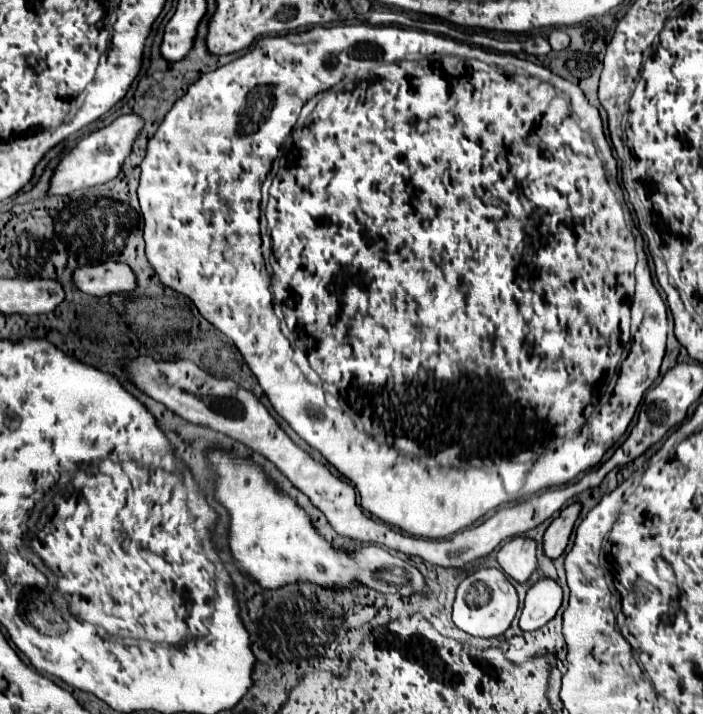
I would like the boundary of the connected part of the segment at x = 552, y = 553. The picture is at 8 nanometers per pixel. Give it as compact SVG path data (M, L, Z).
M572 502L568 508L564 508L558 514L558 518L546 530L546 534L544 534L544 552L550 558L558 558L564 552L564 548L568 544L568 538L572 534L574 522L580 516L580 510L582 510L582 504L580 502Z

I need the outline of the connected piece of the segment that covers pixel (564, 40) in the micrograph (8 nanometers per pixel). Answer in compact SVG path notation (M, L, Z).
M552 30L552 34L548 36L548 42L550 42L552 50L564 50L564 48L568 48L570 38L564 30Z

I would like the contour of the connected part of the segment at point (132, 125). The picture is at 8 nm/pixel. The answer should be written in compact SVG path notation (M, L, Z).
M132 112L132 114L124 114L124 116L116 118L112 124L108 124L108 126L92 132L88 138L80 140L68 152L68 156L64 156L60 160L60 166L56 168L56 174L52 176L52 182L50 182L50 194L70 194L76 190L92 188L92 186L114 180L120 174L126 160L132 156L134 142L138 140L142 128L144 128L144 118L140 114Z

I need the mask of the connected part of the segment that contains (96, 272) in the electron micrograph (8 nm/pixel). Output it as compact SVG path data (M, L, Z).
M102 262L96 266L82 266L74 270L76 286L92 296L106 296L124 292L130 294L138 288L138 280L130 266L122 262Z

